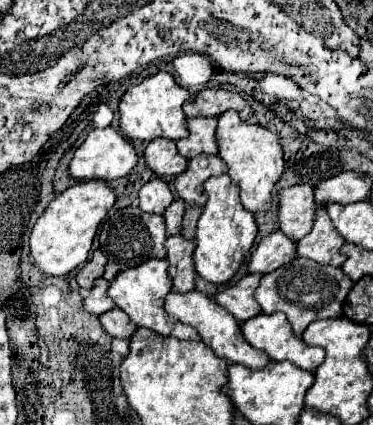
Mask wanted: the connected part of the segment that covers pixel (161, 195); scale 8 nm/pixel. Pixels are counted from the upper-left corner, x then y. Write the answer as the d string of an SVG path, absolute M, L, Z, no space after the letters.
M152 178L150 182L146 182L140 192L138 192L138 200L140 200L140 210L148 212L148 214L162 214L170 202L174 200L170 186L162 180L162 178Z

